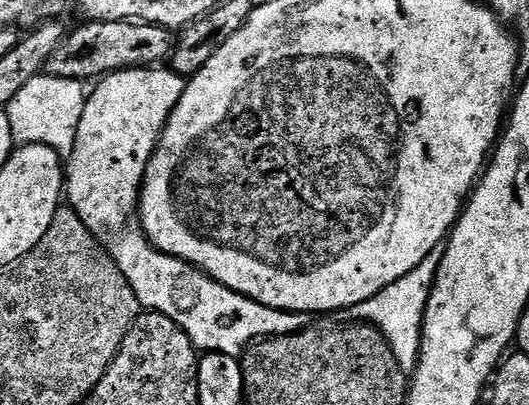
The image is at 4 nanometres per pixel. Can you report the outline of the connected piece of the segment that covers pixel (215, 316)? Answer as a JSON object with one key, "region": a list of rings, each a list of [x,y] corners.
{"region":[[[167,67],[129,68],[104,76],[85,100],[82,120],[79,121],[76,133],[75,149],[67,159],[67,178],[63,183],[63,191],[67,196],[68,206],[73,207],[75,213],[79,213],[83,225],[87,225],[94,237],[101,240],[102,247],[109,252],[115,265],[119,265],[123,277],[131,281],[131,289],[135,289],[135,297],[139,297],[145,311],[157,311],[179,324],[198,352],[237,357],[246,347],[262,339],[289,335],[292,331],[300,331],[310,326],[310,316],[268,307],[219,285],[197,267],[157,250],[140,226],[133,224],[132,227],[129,224],[132,219],[134,222],[135,212],[139,207],[141,183],[145,180],[149,159],[157,148],[162,130],[167,125],[175,105],[179,105],[183,97],[186,82],[186,76],[178,75]]]}

